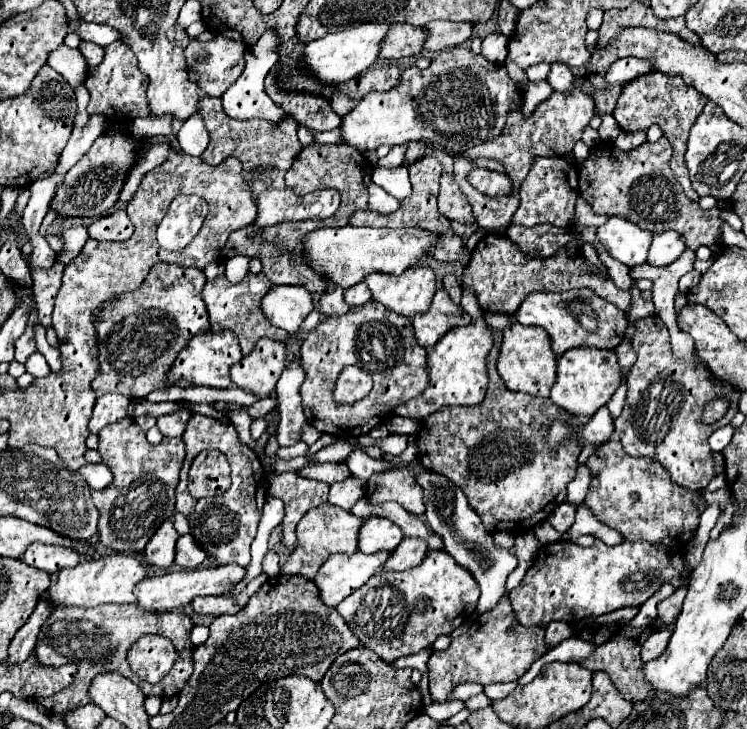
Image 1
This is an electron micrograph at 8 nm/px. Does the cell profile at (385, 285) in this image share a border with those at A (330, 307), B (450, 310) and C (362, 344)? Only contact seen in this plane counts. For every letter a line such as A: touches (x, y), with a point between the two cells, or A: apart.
A: apart
B: touches (429, 305)
C: touches (389, 309)

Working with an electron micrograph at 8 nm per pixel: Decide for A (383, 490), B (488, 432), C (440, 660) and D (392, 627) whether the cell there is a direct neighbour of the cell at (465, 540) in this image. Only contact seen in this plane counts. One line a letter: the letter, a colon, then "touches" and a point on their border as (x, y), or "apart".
A: touches (418, 483)
B: touches (461, 490)
C: touches (495, 605)
D: touches (468, 573)

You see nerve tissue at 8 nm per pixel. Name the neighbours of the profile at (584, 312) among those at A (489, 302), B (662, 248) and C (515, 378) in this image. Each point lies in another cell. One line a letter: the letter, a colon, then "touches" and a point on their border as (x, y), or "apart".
A: touches (570, 290)
B: apart
C: touches (543, 330)

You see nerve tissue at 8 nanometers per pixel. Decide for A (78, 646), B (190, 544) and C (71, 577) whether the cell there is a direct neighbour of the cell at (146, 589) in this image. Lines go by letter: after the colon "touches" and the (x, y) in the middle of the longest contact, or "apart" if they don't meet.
A: touches (157, 610)
B: touches (188, 569)
C: touches (136, 586)

